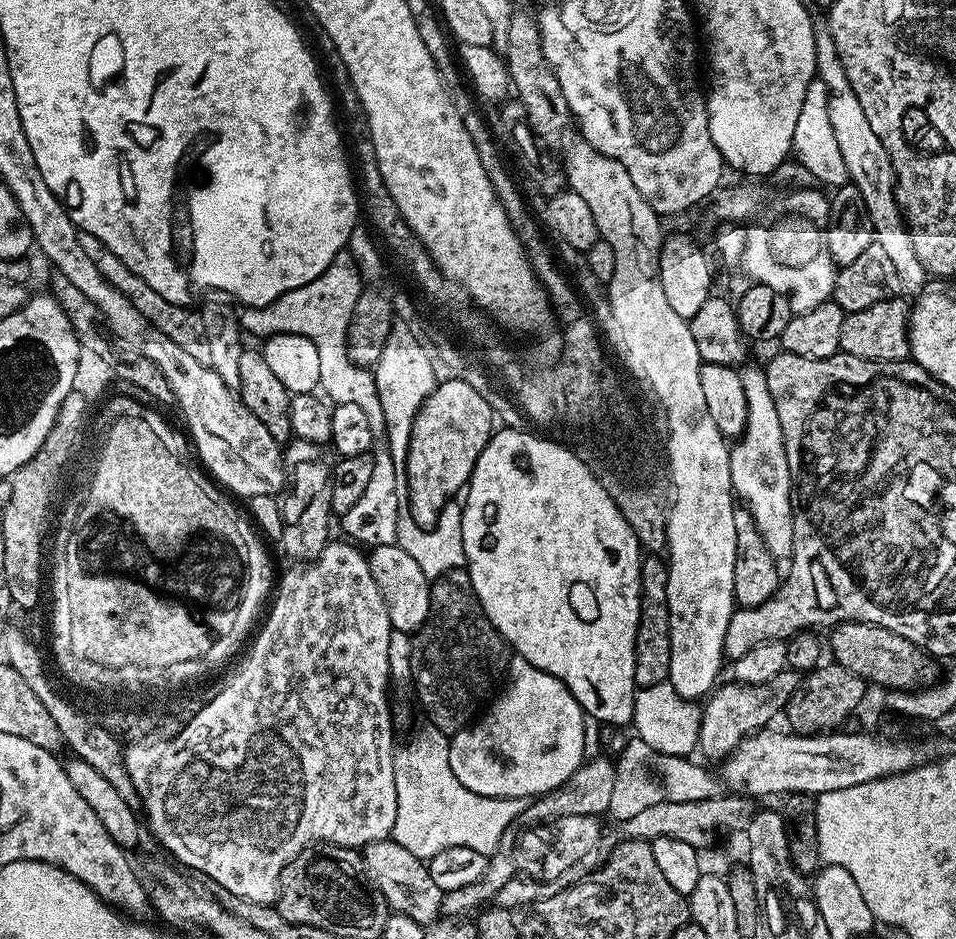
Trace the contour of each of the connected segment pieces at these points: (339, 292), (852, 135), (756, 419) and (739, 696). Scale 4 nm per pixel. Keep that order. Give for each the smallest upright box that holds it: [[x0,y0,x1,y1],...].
[[239,250,384,438],[816,26,926,294],[730,367,794,558],[699,670,802,761]]

